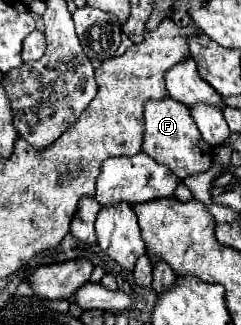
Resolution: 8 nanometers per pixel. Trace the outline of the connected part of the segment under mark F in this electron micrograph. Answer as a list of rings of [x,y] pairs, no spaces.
[[[166,96],[164,100],[148,100],[144,104],[144,118],[146,132],[142,152],[146,152],[150,158],[166,164],[180,178],[206,172],[212,166],[212,148],[202,140],[188,106],[172,100],[170,96]]]

